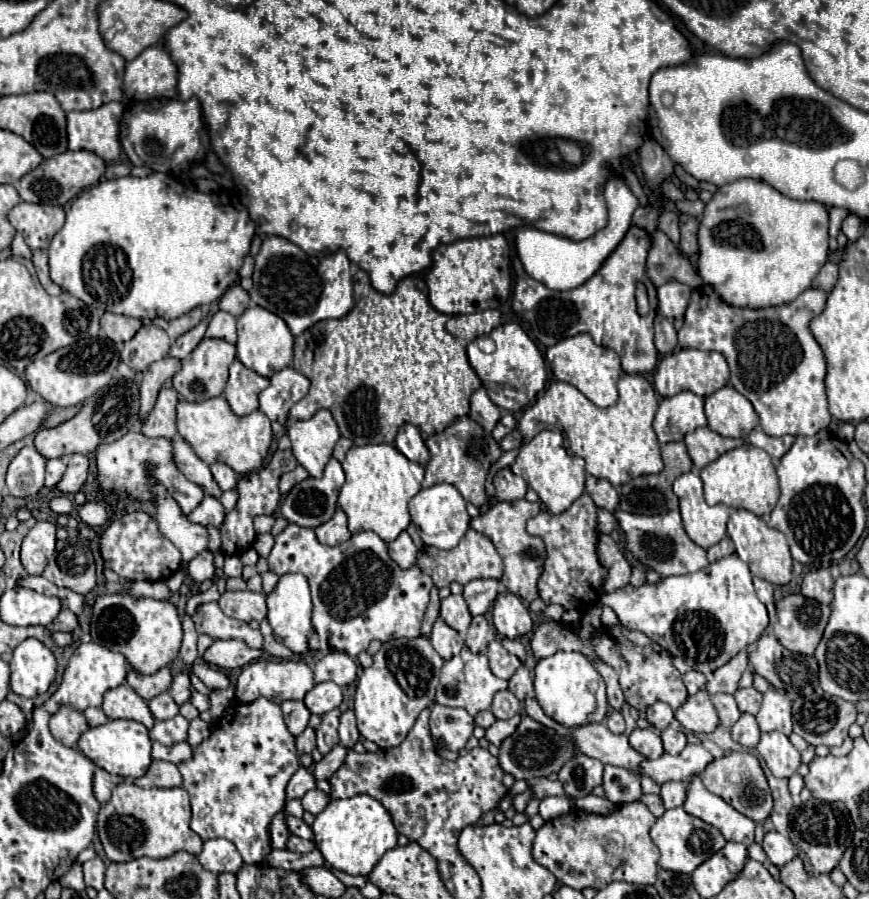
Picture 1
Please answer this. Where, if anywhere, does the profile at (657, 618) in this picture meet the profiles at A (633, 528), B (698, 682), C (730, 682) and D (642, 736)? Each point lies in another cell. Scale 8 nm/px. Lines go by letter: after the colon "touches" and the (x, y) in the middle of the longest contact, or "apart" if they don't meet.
A: touches (688, 573)
B: touches (700, 672)
C: touches (729, 660)
D: apart

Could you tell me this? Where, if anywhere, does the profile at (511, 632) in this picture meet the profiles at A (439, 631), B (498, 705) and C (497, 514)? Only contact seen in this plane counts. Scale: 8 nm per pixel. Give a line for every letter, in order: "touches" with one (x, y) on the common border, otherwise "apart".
A: apart
B: apart
C: touches (517, 595)

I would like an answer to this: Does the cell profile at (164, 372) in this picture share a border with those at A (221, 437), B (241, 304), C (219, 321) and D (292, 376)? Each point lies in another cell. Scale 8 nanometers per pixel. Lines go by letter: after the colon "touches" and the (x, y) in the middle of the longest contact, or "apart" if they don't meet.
A: apart
B: apart
C: apart
D: apart

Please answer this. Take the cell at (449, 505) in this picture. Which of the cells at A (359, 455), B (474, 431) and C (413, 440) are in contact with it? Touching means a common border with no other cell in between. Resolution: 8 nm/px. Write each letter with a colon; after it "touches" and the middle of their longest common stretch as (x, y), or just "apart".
A: touches (408, 503)
B: touches (451, 485)
C: apart

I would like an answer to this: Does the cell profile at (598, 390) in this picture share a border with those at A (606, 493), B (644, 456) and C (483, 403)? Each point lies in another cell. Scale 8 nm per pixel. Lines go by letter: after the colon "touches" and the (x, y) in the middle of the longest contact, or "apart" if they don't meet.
A: apart
B: touches (586, 396)
C: apart

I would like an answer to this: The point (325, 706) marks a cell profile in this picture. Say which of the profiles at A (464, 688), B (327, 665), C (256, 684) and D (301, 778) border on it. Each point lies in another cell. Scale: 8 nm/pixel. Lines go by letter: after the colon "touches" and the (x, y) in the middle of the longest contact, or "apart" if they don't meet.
A: apart
B: touches (332, 682)
C: touches (308, 691)
D: apart

